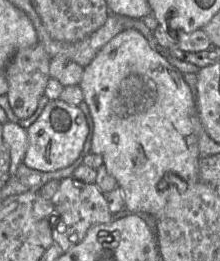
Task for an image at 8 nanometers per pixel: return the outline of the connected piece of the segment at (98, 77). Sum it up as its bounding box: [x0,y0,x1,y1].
[79,28,201,217]

